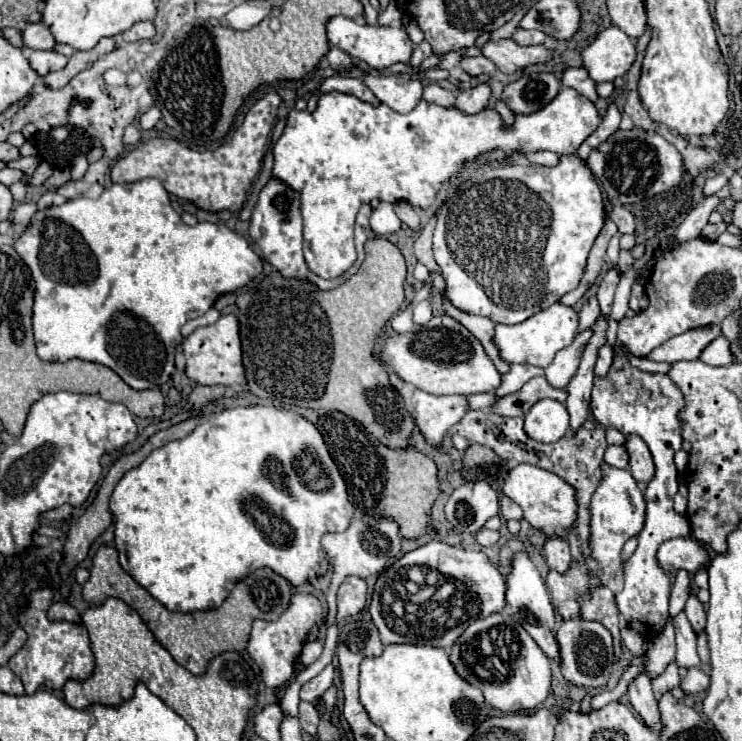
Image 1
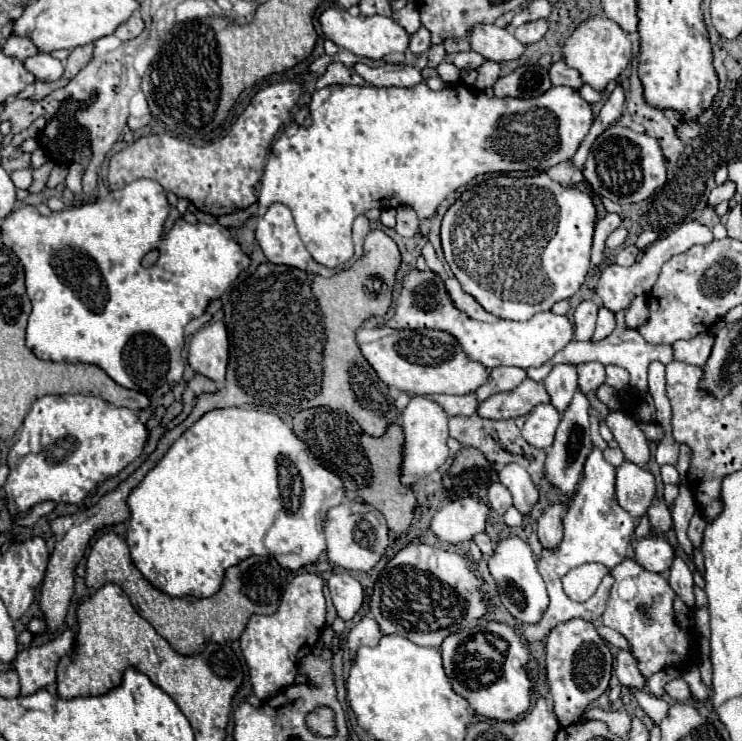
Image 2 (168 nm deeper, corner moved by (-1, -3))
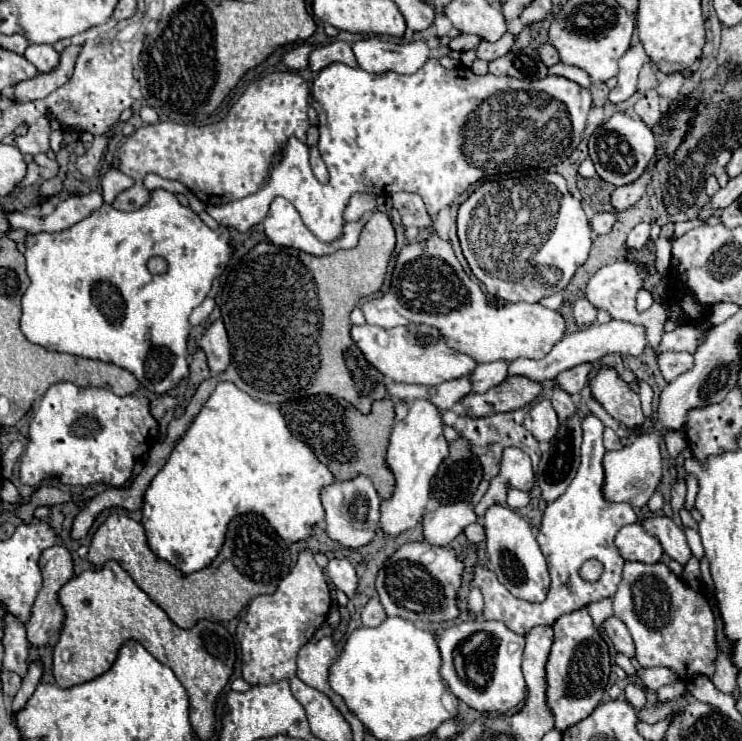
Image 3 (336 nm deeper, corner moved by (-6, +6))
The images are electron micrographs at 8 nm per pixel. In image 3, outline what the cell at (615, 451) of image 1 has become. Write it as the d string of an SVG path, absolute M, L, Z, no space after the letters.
M605 428L605 436L603 436L603 444L607 450L621 450L623 444L621 440L617 438L617 434L611 430L611 428Z

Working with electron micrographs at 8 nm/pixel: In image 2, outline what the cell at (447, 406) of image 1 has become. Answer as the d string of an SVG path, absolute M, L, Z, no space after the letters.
M412 397L402 413L402 431L404 431L404 445L402 445L400 481L402 485L414 489L420 479L434 473L448 459L448 445L446 445L448 415L436 401L424 397Z

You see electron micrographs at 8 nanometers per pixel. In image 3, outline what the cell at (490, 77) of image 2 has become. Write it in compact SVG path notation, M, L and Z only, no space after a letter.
M507 32L499 42L481 42L479 46L477 46L477 58L481 58L481 60L487 60L487 62L491 62L491 60L495 60L495 58L501 58L501 56L505 56L509 50L511 50L511 46L513 46L513 36Z

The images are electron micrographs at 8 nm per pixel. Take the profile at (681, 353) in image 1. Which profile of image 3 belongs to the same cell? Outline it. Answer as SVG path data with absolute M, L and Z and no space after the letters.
M611 320L607 324L593 324L593 326L587 326L583 330L573 332L573 334L563 336L563 340L559 344L555 344L553 350L541 360L519 358L519 360L511 362L509 374L521 374L521 376L527 376L531 380L545 382L545 380L555 378L563 370L569 370L569 368L573 368L577 364L583 364L583 362L597 362L607 354L641 356L645 346L647 346L647 338L645 338L645 328L643 326L633 324L633 322L625 322L625 320Z

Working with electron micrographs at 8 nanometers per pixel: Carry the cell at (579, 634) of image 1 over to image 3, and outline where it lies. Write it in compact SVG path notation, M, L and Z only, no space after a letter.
M587 608L563 614L555 624L555 644L547 660L547 704L555 716L555 722L581 722L587 718L605 692L611 660L609 648L601 632L595 628Z

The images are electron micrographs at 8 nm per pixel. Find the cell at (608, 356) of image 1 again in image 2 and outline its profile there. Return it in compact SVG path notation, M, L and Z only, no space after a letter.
M582 363L576 367L576 373L578 373L578 389L582 393L598 389L606 379L602 363Z

